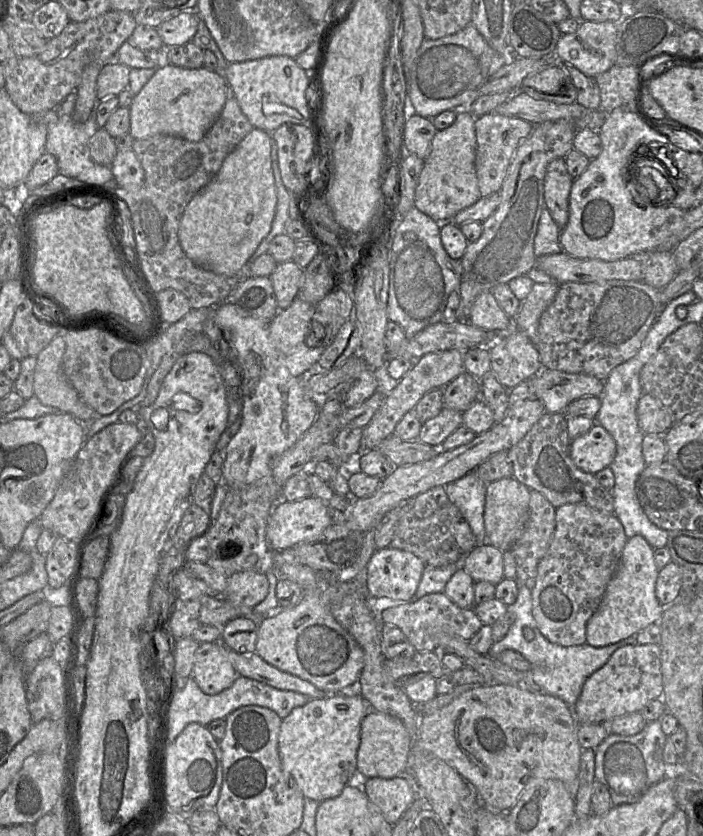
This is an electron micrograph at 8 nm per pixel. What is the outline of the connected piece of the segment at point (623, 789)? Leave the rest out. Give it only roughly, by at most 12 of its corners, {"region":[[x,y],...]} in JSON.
{"region":[[658,719],[595,749],[595,779],[613,806],[667,776]]}

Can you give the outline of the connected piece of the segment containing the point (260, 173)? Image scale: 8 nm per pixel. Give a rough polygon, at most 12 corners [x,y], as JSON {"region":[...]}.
{"region":[[254,128],[186,206],[180,246],[238,276],[276,206],[271,133]]}

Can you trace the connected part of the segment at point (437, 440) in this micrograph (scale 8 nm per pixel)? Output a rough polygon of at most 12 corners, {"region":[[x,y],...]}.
{"region":[[443,407],[424,422],[418,439],[440,446],[463,413]]}

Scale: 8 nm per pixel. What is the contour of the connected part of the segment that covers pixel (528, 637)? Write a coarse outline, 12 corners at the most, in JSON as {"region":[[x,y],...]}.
{"region":[[519,584],[514,623],[487,655],[518,652],[527,679],[571,709],[586,680],[636,635],[602,647],[541,633]]}

